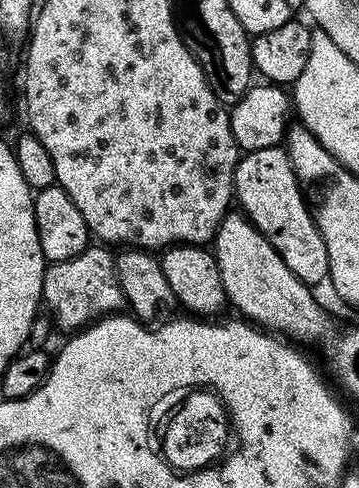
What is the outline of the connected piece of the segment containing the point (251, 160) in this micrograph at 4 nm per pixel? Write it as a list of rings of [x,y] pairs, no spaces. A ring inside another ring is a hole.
[[[281,145],[245,153],[233,172],[233,191],[240,212],[279,251],[283,263],[295,271],[304,285],[317,287],[329,275],[327,243],[319,235],[314,214],[305,206],[303,186],[291,167],[291,159]]]

